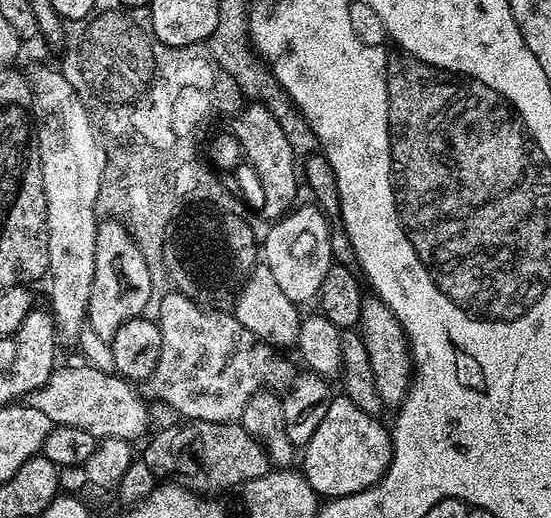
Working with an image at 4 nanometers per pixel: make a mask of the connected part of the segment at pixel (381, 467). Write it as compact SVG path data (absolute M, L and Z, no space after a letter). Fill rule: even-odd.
M345 395L331 398L326 415L302 449L302 472L310 487L324 499L349 497L380 482L392 462L392 439L375 416L368 416Z

